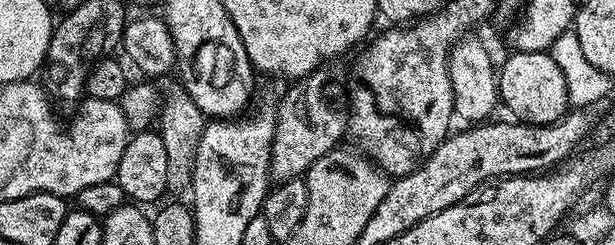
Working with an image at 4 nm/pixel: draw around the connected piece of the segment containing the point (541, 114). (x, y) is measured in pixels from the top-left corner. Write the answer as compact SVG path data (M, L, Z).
M511 52L511 57L506 62L501 62L497 70L498 95L503 106L507 105L515 113L519 122L527 125L547 125L560 120L571 108L568 83L564 79L564 71L556 67L556 59L552 59L549 52L545 53L520 53Z

